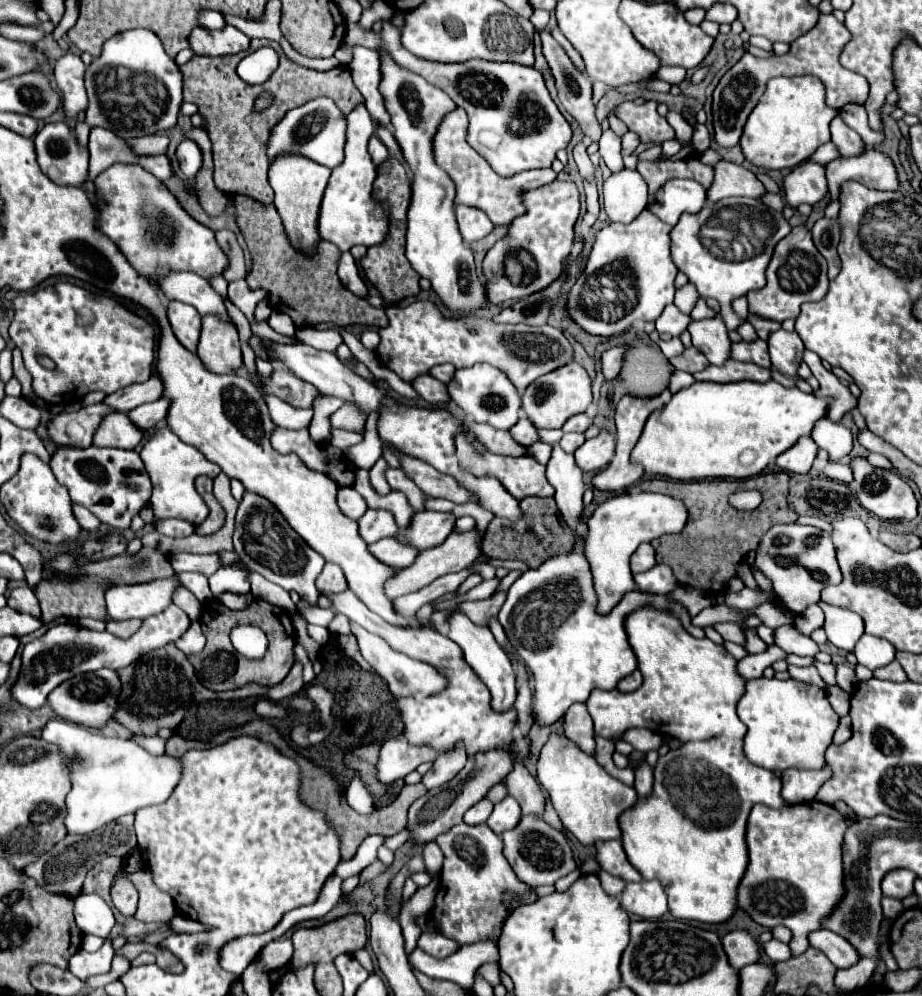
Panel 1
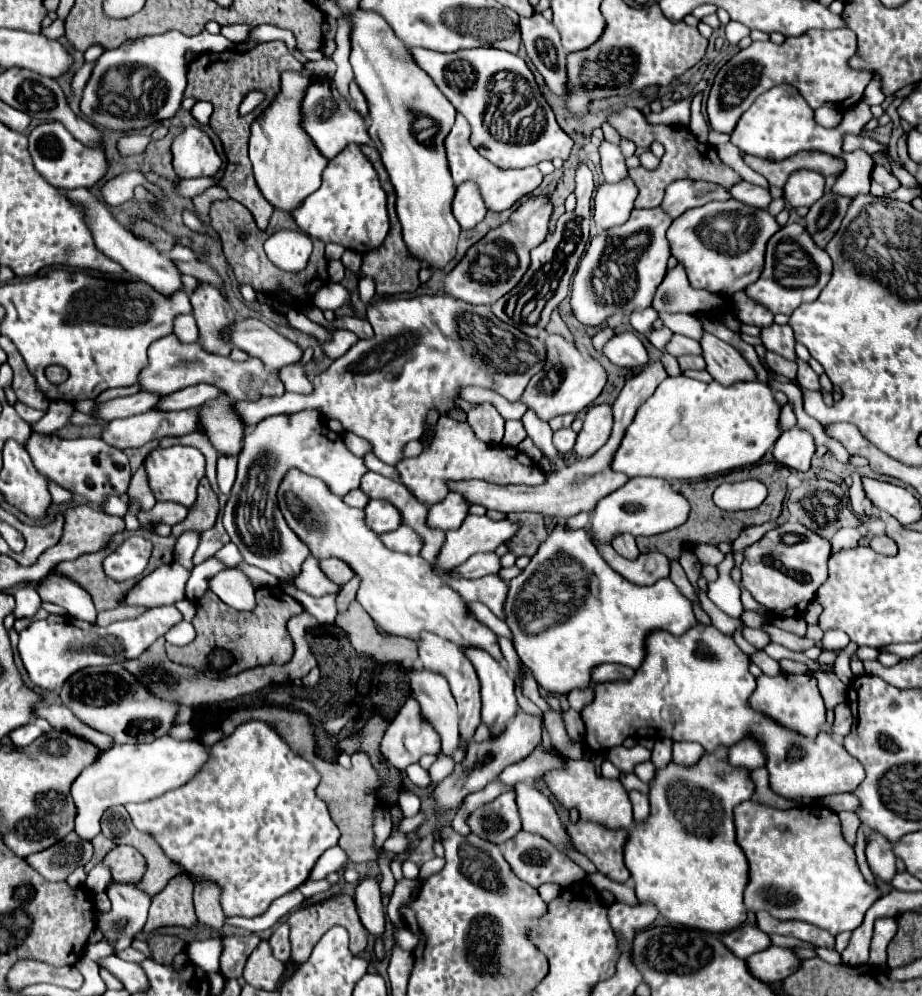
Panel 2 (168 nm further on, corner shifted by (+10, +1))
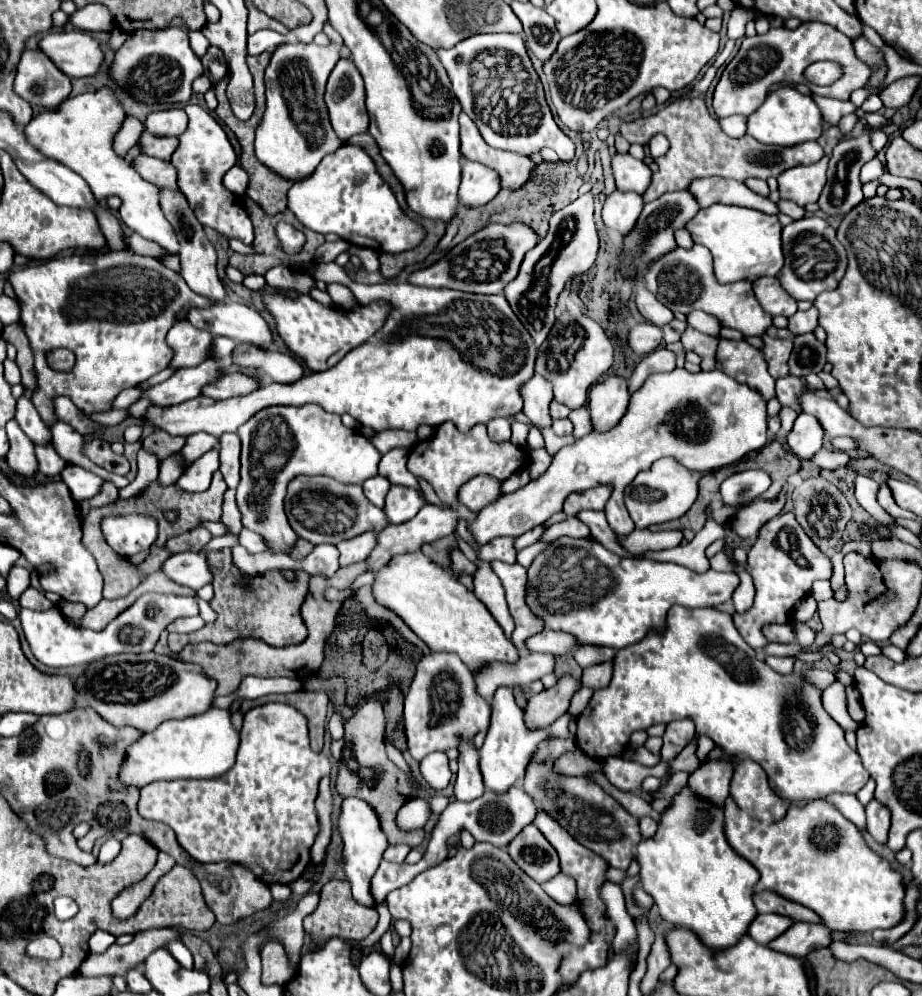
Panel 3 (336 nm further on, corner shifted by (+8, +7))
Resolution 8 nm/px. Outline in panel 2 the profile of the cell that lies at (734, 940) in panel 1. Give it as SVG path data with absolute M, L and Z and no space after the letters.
M740 925L732 931L728 931L722 937L722 943L736 955L742 959L748 959L750 955L764 951L770 947L770 939L766 933L762 933L758 927L752 925Z

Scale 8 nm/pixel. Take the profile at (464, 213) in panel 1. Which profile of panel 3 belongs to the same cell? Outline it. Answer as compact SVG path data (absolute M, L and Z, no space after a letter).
M476 161L462 163L462 183L458 199L466 207L476 207L492 201L500 191L500 175Z

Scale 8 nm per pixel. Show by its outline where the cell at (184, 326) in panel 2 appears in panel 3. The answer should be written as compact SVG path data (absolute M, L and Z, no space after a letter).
M214 303L210 307L192 307L188 321L198 329L208 329L212 335L230 337L236 343L254 343L258 347L272 345L272 333L266 321L248 305Z

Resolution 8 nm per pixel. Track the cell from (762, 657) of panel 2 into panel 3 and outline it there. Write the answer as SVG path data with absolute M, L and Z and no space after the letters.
M784 513L762 525L748 553L748 571L754 577L756 597L746 613L734 613L734 625L752 649L762 649L768 643L762 627L768 623L788 623L794 603L810 593L812 583L832 577L832 563L796 523L794 515Z

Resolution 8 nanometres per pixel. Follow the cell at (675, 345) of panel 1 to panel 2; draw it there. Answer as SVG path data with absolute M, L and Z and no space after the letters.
M674 335L668 341L668 345L664 347L664 353L670 353L674 357L680 357L680 355L686 355L686 353L700 355L700 343L694 341L694 339L688 339L684 335Z

